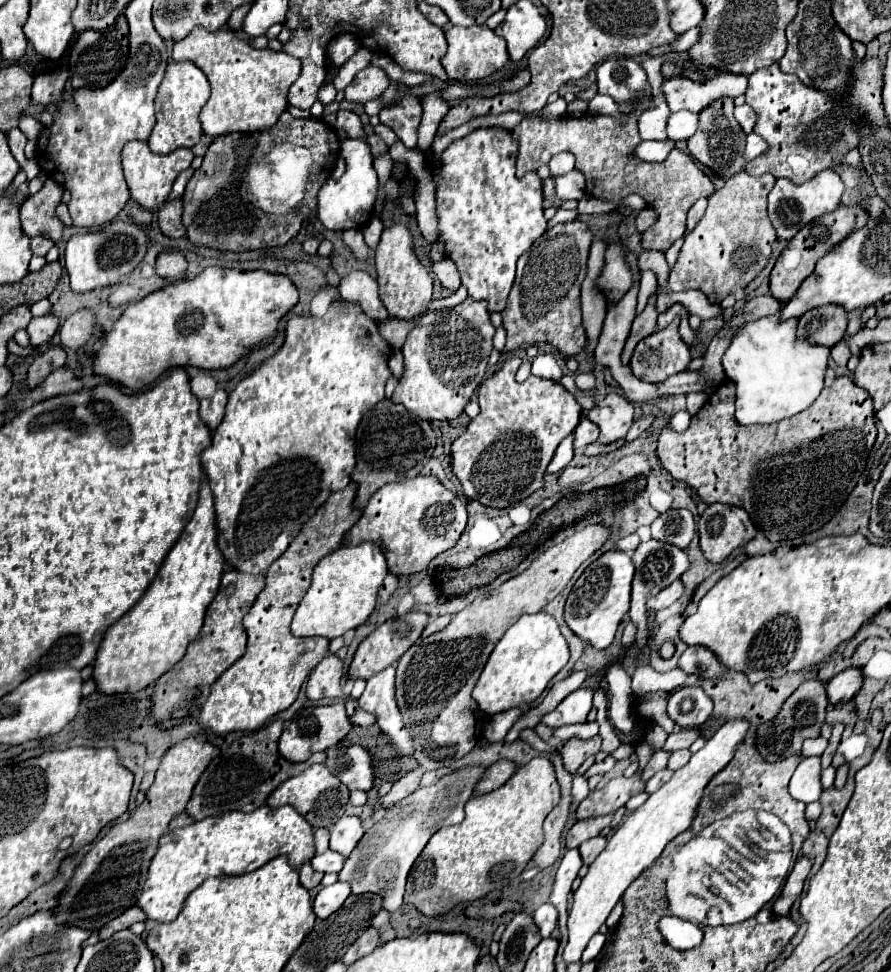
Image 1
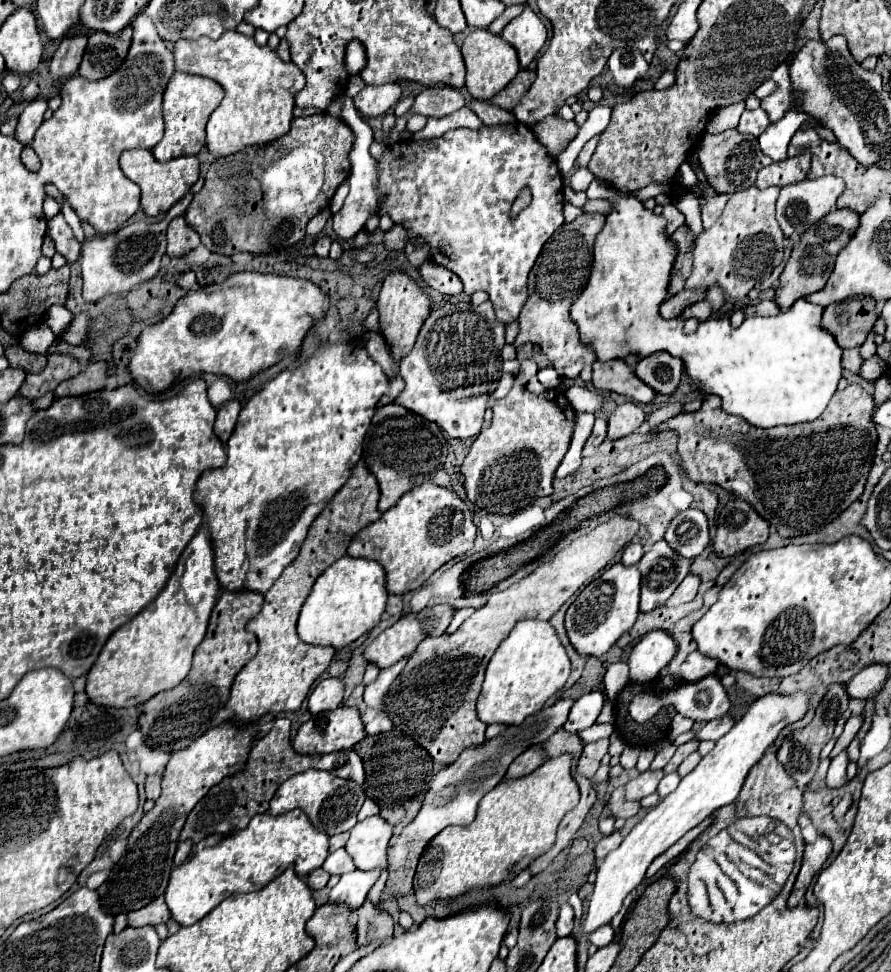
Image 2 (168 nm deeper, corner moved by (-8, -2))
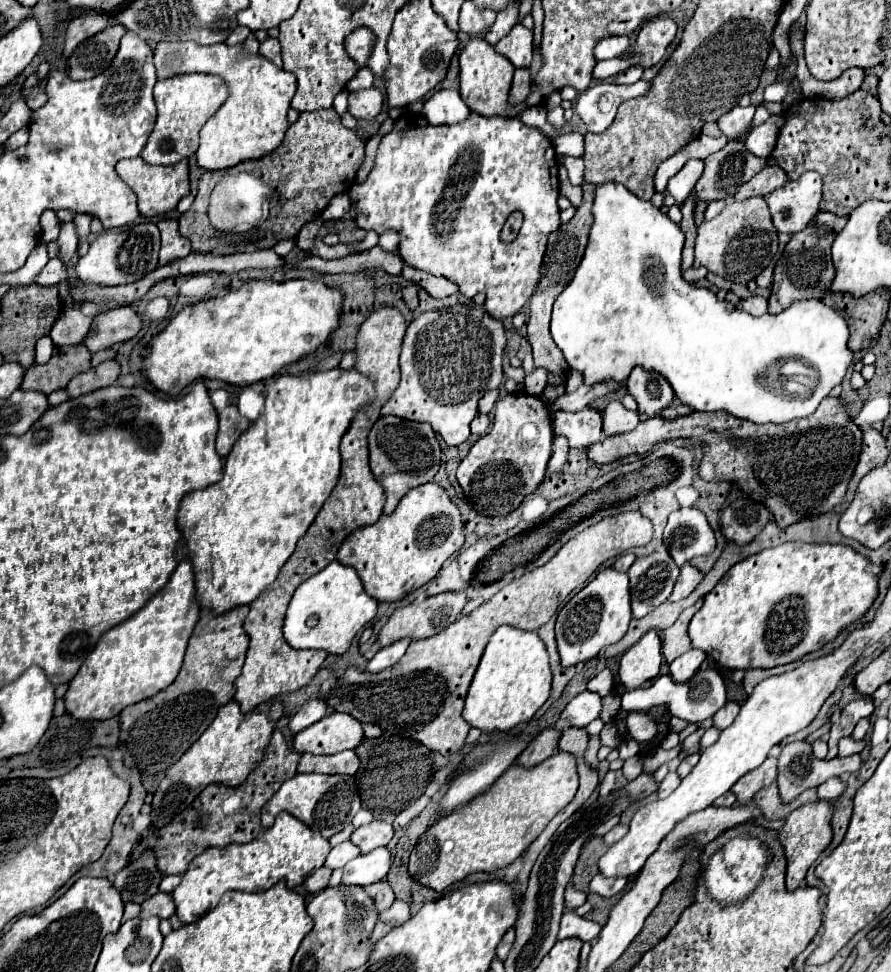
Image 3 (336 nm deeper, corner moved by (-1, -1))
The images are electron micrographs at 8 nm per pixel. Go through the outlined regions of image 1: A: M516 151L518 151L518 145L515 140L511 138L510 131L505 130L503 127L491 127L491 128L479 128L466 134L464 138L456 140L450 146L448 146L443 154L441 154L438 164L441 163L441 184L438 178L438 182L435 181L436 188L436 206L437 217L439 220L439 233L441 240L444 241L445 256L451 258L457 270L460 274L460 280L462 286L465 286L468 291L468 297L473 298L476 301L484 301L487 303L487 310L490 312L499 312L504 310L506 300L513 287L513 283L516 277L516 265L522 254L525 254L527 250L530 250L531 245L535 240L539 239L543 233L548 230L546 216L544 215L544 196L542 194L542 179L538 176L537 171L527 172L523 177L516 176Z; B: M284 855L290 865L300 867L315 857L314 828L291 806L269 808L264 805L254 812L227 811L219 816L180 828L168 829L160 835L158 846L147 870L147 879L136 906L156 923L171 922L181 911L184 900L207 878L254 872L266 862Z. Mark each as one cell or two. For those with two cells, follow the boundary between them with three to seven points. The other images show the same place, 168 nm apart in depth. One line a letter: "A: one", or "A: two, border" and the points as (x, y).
A: one
B: one

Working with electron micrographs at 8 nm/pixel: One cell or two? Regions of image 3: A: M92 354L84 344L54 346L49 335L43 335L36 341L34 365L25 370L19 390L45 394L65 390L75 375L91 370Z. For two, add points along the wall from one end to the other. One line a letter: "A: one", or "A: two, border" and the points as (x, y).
A: two, border (55, 346), (46, 362), (35, 362)

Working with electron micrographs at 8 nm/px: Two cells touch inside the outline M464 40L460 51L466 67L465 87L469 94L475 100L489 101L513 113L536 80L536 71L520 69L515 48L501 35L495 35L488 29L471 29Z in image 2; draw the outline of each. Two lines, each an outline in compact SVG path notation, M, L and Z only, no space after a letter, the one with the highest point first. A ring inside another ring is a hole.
M471 29L464 40L460 51L466 67L465 87L475 100L490 101L520 71L517 52L501 35L495 35L488 29Z
M520 69L517 76L501 92L498 92L494 98L491 98L489 102L504 108L507 112L513 113L515 106L527 95L527 91L530 90L535 80L536 71Z

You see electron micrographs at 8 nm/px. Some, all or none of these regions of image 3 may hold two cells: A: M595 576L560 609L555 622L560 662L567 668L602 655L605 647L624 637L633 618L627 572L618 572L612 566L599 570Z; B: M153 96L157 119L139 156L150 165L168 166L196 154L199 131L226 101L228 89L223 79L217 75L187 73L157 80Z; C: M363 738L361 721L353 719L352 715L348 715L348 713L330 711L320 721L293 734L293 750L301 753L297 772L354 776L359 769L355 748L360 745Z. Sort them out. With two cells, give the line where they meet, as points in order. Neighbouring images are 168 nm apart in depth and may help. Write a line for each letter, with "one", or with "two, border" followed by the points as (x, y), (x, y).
A: one
B: one
C: two, border (354, 750), (346, 749), (328, 755), (314, 754), (312, 752), (301, 754)

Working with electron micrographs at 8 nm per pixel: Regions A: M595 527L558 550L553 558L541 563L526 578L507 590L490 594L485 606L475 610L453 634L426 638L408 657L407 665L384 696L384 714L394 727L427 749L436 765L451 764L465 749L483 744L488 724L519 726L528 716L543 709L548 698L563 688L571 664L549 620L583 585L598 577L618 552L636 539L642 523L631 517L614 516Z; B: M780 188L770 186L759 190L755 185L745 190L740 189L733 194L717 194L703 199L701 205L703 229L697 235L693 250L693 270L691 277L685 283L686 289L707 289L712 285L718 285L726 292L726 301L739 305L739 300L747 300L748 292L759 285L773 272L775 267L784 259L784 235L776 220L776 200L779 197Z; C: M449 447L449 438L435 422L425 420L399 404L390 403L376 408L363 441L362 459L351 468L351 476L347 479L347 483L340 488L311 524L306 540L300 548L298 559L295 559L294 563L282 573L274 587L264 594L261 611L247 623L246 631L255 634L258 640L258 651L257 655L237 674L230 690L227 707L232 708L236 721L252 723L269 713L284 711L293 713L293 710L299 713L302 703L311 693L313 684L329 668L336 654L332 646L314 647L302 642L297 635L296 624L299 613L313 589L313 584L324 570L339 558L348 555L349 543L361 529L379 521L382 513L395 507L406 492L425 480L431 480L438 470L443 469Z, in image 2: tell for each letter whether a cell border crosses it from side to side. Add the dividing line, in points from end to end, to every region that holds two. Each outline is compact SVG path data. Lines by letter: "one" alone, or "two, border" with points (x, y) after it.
A: two, border (548, 621), (522, 619), (497, 644), (488, 660), (475, 702), (476, 715), (486, 725)
B: two, border (730, 195), (720, 216), (709, 227), (704, 229)
C: two, border (363, 458), (378, 484), (380, 495), (377, 508), (382, 512)

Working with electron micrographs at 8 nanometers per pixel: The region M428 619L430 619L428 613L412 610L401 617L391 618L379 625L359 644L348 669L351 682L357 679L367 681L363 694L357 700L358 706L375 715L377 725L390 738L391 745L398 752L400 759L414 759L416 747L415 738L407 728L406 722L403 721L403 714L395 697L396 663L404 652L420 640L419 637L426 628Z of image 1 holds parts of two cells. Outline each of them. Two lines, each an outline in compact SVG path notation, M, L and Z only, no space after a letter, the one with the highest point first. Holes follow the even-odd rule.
M412 610L401 617L391 618L379 625L357 647L355 657L348 669L350 681L353 682L357 679L367 681L385 668L396 665L404 652L407 652L413 644L420 640L419 637L421 637L423 629L426 628L428 619L430 619L428 613Z
M396 665L385 668L366 682L366 688L358 698L360 709L374 714L381 731L390 738L400 759L414 759L415 738L403 721L395 697Z

